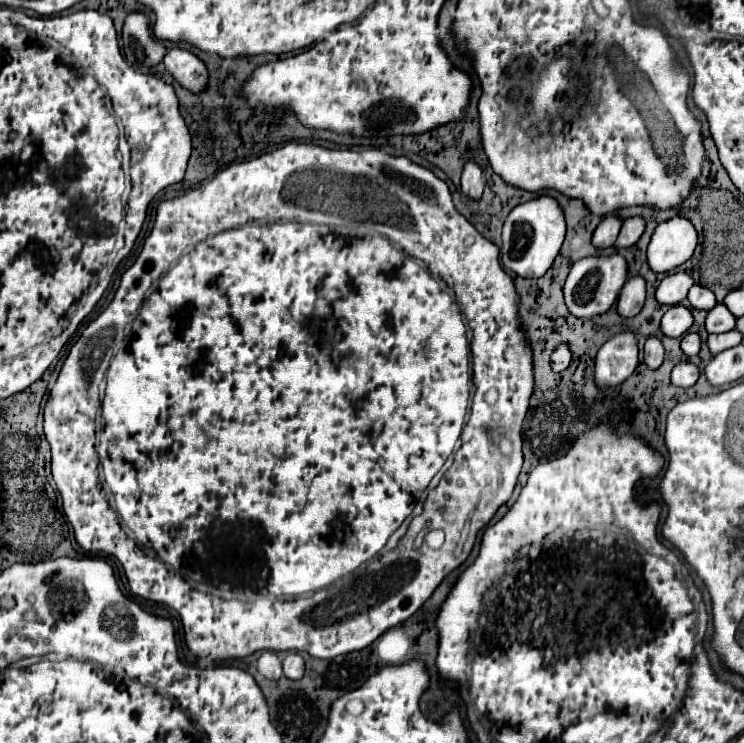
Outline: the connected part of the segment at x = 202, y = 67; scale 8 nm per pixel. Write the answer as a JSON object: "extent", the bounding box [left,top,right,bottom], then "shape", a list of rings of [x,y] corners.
{"extent":[164,48,208,94],"shape":[[[170,48],[164,56],[164,66],[172,78],[192,94],[202,94],[208,88],[206,64],[184,48]]]}

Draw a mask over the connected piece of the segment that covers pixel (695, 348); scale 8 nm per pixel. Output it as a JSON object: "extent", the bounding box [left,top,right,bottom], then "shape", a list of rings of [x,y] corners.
{"extent":[680,332,700,356],"shape":[[[688,332],[682,336],[682,342],[680,342],[680,348],[686,356],[696,356],[700,352],[700,336],[694,334],[694,332]]]}

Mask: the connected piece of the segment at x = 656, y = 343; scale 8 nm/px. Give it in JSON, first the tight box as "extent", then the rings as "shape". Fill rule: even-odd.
{"extent":[644,338,664,370],"shape":[[[648,338],[644,344],[644,362],[650,370],[656,370],[664,360],[664,348],[658,338]]]}

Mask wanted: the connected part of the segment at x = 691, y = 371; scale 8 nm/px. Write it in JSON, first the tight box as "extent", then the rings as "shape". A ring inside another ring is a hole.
{"extent":[672,362,700,388],"shape":[[[680,362],[674,370],[672,370],[672,384],[678,388],[690,388],[696,384],[700,376],[700,370],[690,364],[690,362]]]}

